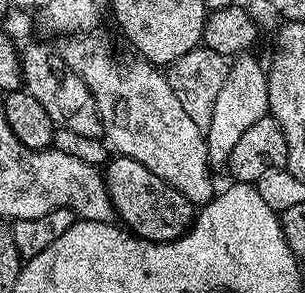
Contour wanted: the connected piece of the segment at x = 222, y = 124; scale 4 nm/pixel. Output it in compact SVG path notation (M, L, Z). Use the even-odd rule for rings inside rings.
M244 52L234 59L227 67L225 84L217 96L217 104L213 104L213 120L209 120L206 130L207 151L212 167L230 163L233 147L241 141L241 136L257 120L268 117L269 84L267 70L254 58L254 53Z

